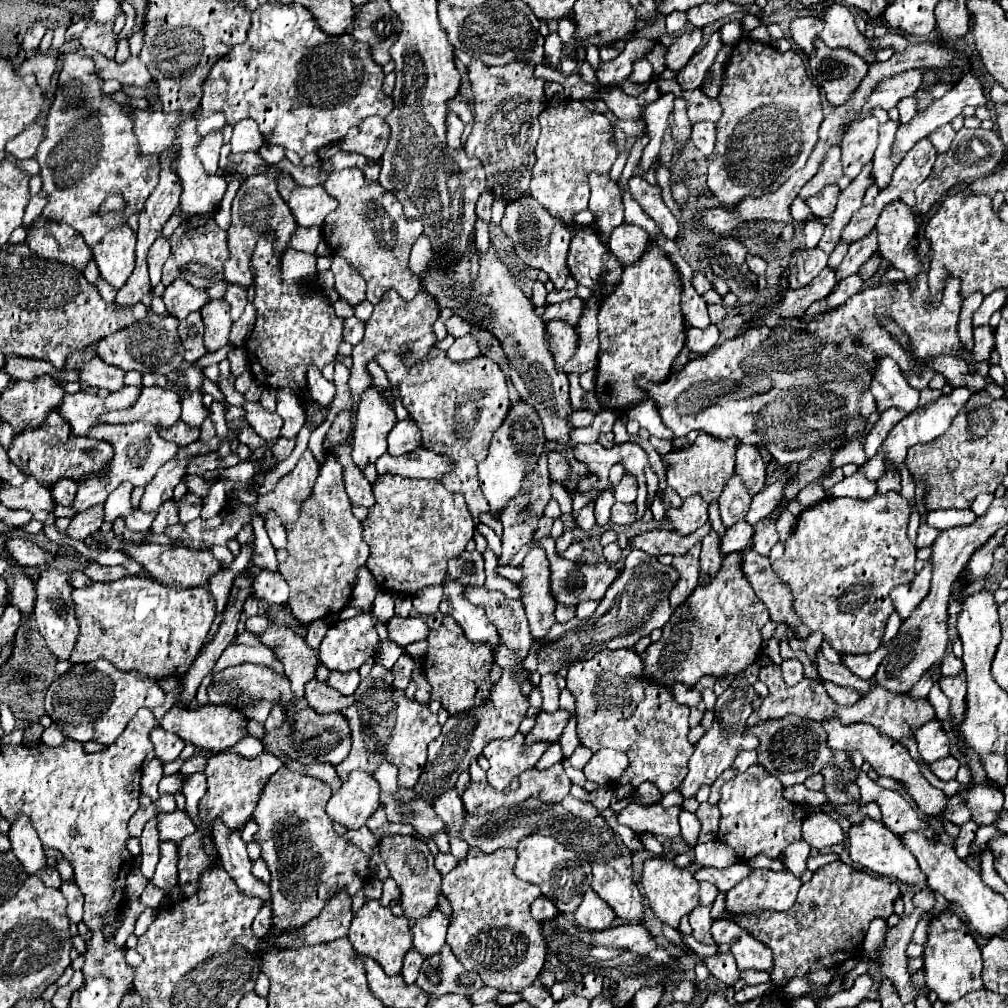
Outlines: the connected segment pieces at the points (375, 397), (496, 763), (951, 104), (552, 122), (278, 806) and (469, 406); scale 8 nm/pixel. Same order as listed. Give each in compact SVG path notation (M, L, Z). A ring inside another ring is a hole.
M369 388L357 406L357 426L351 440L351 456L359 470L375 464L375 460L387 452L387 434L395 422L395 412L383 400L379 390Z
M517 732L509 740L495 740L483 750L483 756L489 760L491 768L487 770L487 782L495 790L505 790L513 778L533 768L543 752L551 746L551 742L537 742L533 746L525 746L525 736Z
M971 74L963 76L943 98L939 98L939 100L931 102L927 108L919 110L907 124L899 124L899 128L897 128L897 132L895 132L893 146L891 146L891 154L889 154L891 164L897 166L897 164L903 160L903 156L913 148L913 144L915 144L917 140L927 138L927 136L929 136L933 130L937 130L939 126L951 122L955 116L961 114L961 110L963 110L965 106L983 106L983 104L985 104L985 96L983 96L983 86L981 86L981 82L979 82L975 76L971 76Z
M563 100L561 104L549 104L541 116L541 136L535 148L537 162L533 166L533 178L529 194L545 208L549 214L563 224L573 224L577 212L587 210L589 204L589 174L609 174L615 158L617 146L609 130L609 118L601 112L591 112L581 100Z
M285 766L279 768L267 782L267 786L261 792L261 800L257 802L257 808L253 812L253 818L259 824L259 832L255 834L255 840L261 844L261 852L277 852L277 858L281 866L271 872L271 902L273 902L273 926L275 928L293 928L307 924L313 916L319 916L319 912L325 908L325 904L341 894L347 892L351 898L357 894L357 890L363 888L365 880L371 878L369 868L369 856L355 848L345 838L337 836L333 830L333 820L325 812L325 804L331 798L331 790L325 782L319 778L289 772Z
M433 346L433 352L429 352L429 356L413 368L401 368L401 358L397 352L381 354L377 356L377 362L387 372L391 386L399 384L399 400L417 422L423 436L421 444L433 452L443 452L445 456L453 456L453 460L457 460L453 466L453 476L449 476L443 484L453 492L463 492L465 484L469 484L477 472L477 462L487 456L491 438L511 408L501 366L487 356L453 362L447 352L437 346Z

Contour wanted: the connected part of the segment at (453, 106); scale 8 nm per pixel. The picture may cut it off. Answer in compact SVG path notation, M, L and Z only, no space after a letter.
M457 96L455 100L449 102L449 110L455 112L465 124L471 124L471 122L473 122L473 114L471 114L471 110L469 110L469 104L467 104L461 96Z

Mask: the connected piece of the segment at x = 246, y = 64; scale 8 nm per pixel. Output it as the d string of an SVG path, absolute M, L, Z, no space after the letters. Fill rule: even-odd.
M267 2L253 12L247 40L213 64L203 84L199 110L203 116L221 112L225 114L227 124L253 118L269 144L279 144L297 152L299 156L305 156L309 152L317 152L323 146L341 142L349 128L359 126L369 116L385 118L393 110L393 100L381 90L383 78L383 70L373 60L369 44L357 42L353 34L325 34L313 14L301 4L285 6L281 2Z

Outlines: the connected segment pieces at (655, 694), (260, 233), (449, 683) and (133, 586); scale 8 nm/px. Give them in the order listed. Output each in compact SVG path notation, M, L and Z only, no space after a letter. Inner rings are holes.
M603 650L597 652L591 660L579 662L569 668L567 674L567 690L575 696L577 704L577 734L583 746L587 746L591 752L597 752L601 748L615 748L627 754L629 768L619 778L619 782L631 780L633 786L639 786L641 782L653 782L663 794L675 790L681 786L689 756L693 754L693 744L687 740L689 724L689 706L677 704L665 688L653 688L653 684L645 684L641 680L641 656L633 650Z
M273 170L269 176L259 176L259 174L249 176L241 184L241 188L233 200L233 208L231 208L233 222L231 222L231 228L227 230L229 258L225 262L225 280L229 284L237 284L243 288L249 288L253 284L255 278L251 272L251 258L253 258L259 238L273 236L273 244L275 244L273 252L277 252L277 256L281 256L289 248L297 222L295 222L289 206L281 200L281 196L277 192L277 184L275 184L277 176L279 176L279 170Z
M449 616L443 618L439 630L429 632L427 642L429 642L429 652L423 660L423 672L427 676L427 682L431 684L429 692L431 700L441 702L441 706L451 716L483 706L493 690L493 682L489 678L493 666L493 652L489 652L485 644L469 644L459 624L455 620L449 620Z
M125 576L117 582L91 582L89 586L73 588L71 602L81 628L77 646L73 650L73 662L105 658L121 670L139 670L153 680L161 680L165 676L181 678L189 670L199 648L205 644L215 618L213 596L211 592L205 592L205 588L165 588L159 580L147 576Z

